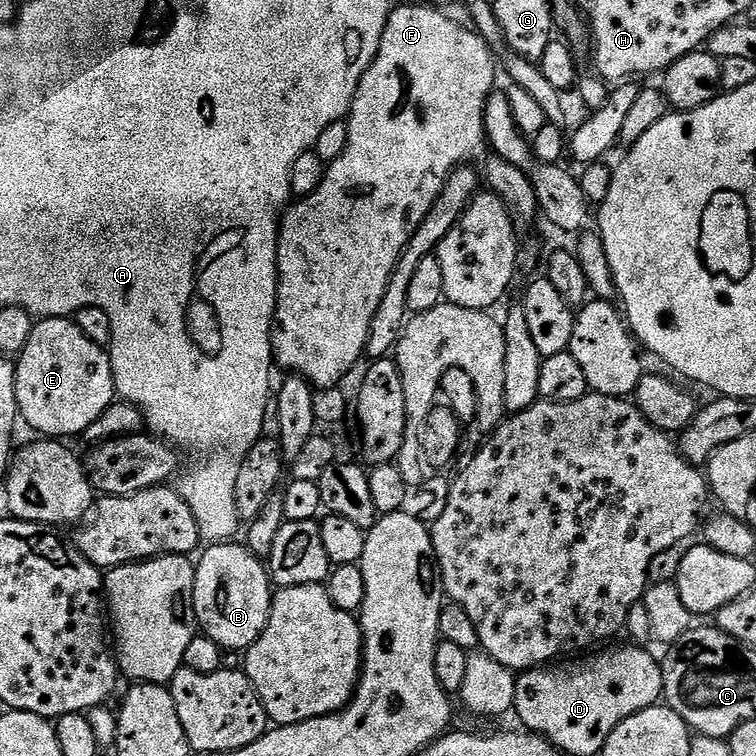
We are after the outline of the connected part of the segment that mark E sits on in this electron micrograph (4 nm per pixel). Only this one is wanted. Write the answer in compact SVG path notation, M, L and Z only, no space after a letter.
M40 318L32 325L30 342L21 350L16 365L19 419L44 438L79 437L117 399L111 355L82 334L75 319Z

